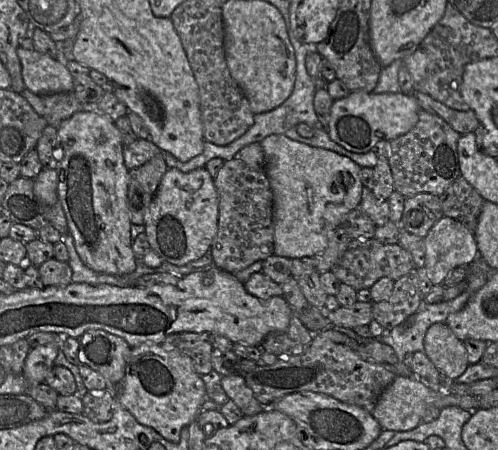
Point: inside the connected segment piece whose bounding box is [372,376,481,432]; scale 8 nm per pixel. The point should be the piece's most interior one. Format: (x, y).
(401, 407)

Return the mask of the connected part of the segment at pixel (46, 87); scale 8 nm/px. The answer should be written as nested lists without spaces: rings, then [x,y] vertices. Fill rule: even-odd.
[[[17,48],[26,89],[37,95],[73,92],[74,79],[66,66],[48,55]]]

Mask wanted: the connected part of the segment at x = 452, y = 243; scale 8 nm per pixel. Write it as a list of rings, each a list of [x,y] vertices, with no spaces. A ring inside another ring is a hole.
[[[443,216],[423,238],[425,243],[425,267],[434,285],[443,285],[454,268],[470,265],[479,255],[474,232],[461,222]]]

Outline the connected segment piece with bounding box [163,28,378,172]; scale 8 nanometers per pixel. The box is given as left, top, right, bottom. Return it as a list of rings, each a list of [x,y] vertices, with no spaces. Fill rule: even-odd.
[[[289,28],[289,30],[287,29],[287,32],[289,40],[293,46],[296,58],[295,83],[291,95],[277,108],[268,112],[255,114],[253,125],[247,130],[247,132],[228,145],[221,146],[208,141],[204,141],[203,151],[199,155],[186,162],[179,161],[168,152],[163,152],[165,162],[169,168],[176,168],[182,172],[189,172],[201,167],[205,167],[206,163],[213,158],[222,158],[225,161],[230,160],[239,150],[241,150],[246,145],[255,142],[261,143],[264,138],[272,134],[282,134],[295,141],[299,141],[313,147],[319,147],[334,151],[340,155],[350,158],[361,167],[373,168],[377,164],[378,157],[373,151],[369,151],[366,153],[350,152],[334,142],[329,137],[327,130],[324,127],[320,126],[319,119],[315,112],[313,104],[314,95],[318,88],[318,84],[317,81],[309,75],[305,66],[305,57],[310,52],[310,49],[316,44],[305,44],[300,42],[295,37],[292,28]],[[299,123],[307,123],[311,126],[315,126],[316,131],[314,136],[312,138],[305,138],[299,135],[299,133],[297,132],[297,125]]]

